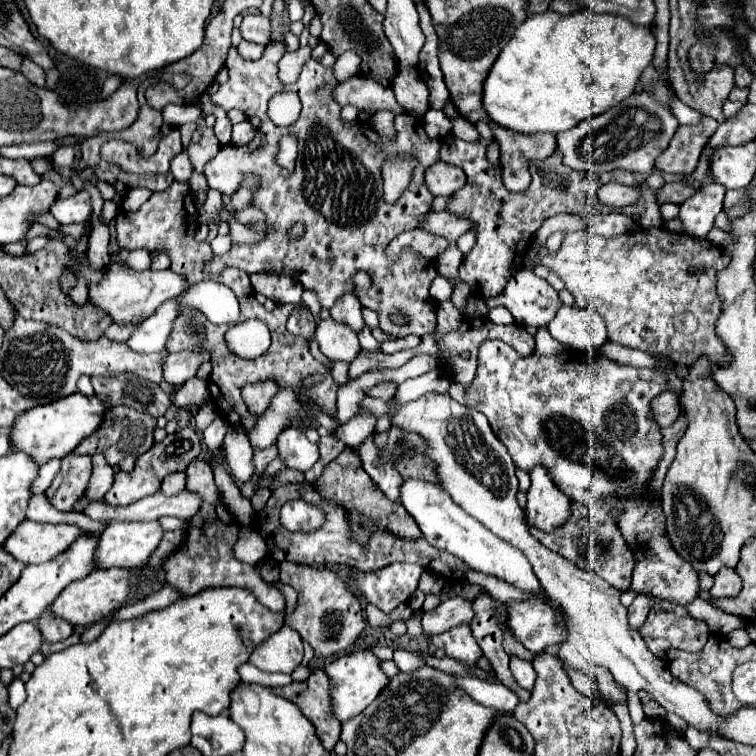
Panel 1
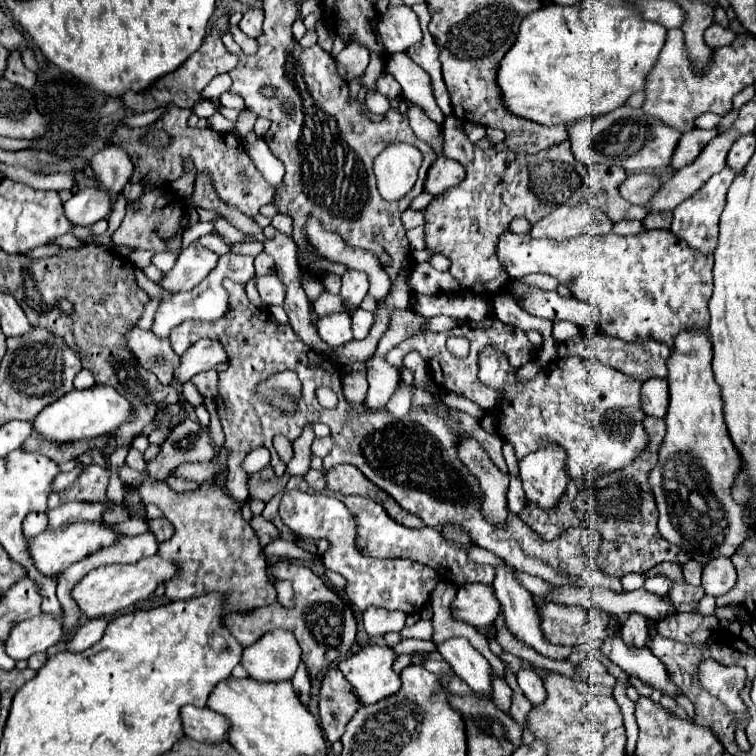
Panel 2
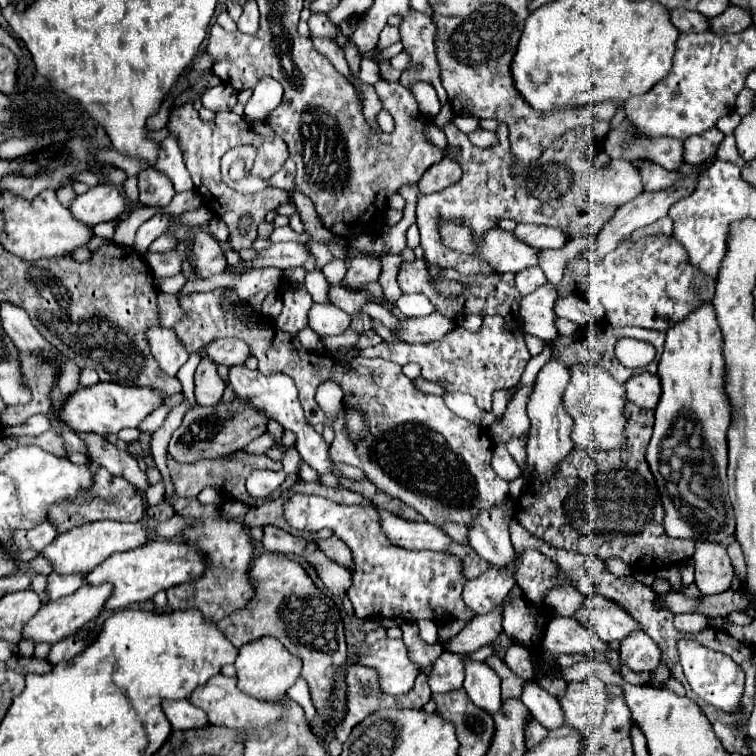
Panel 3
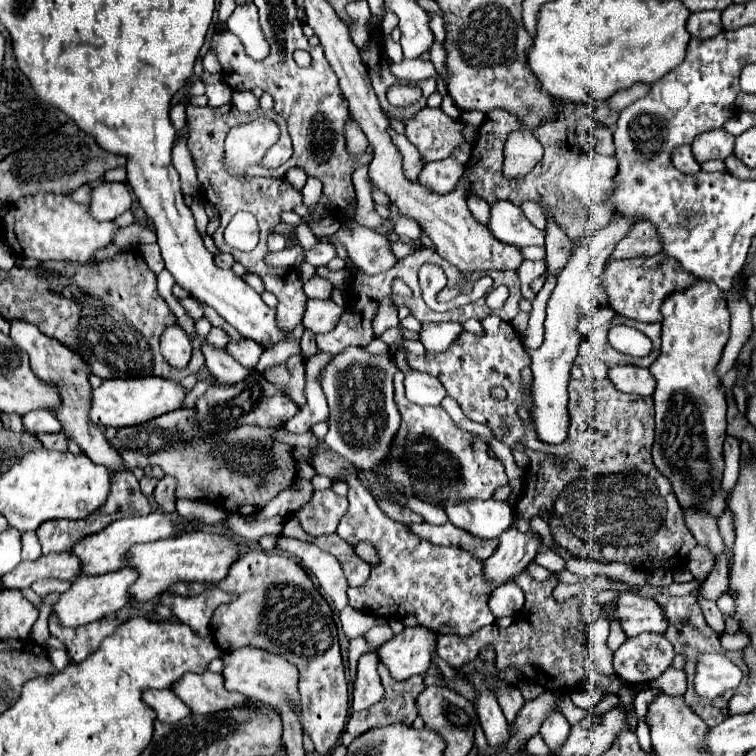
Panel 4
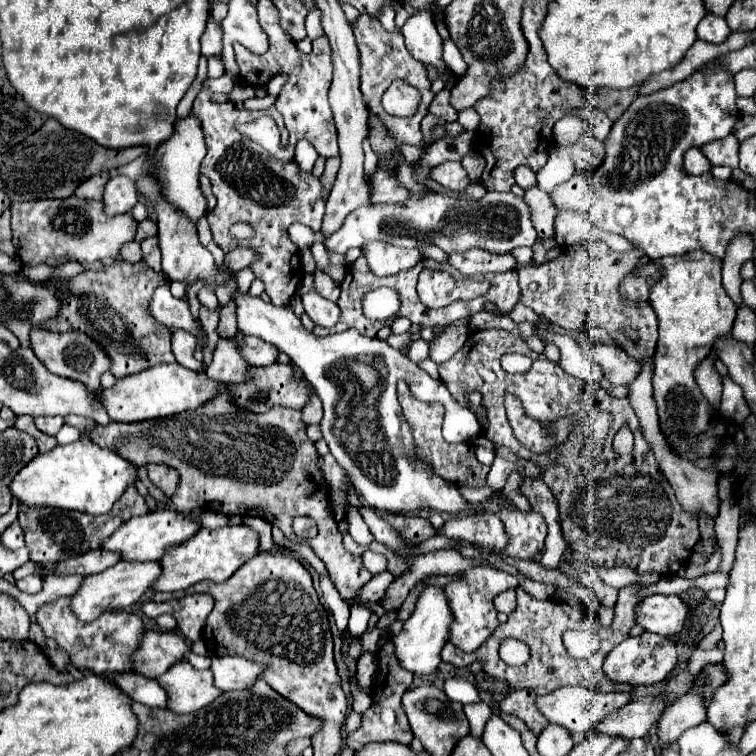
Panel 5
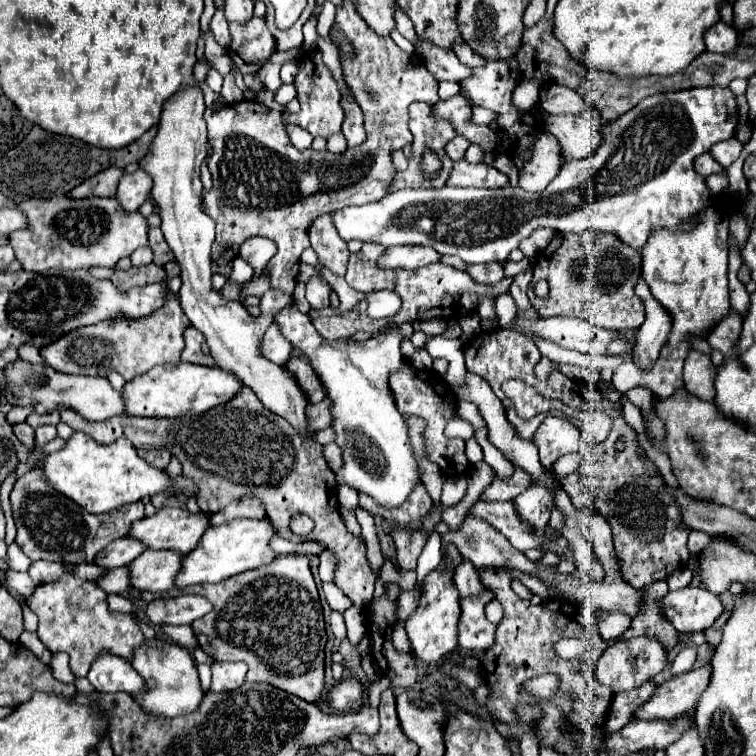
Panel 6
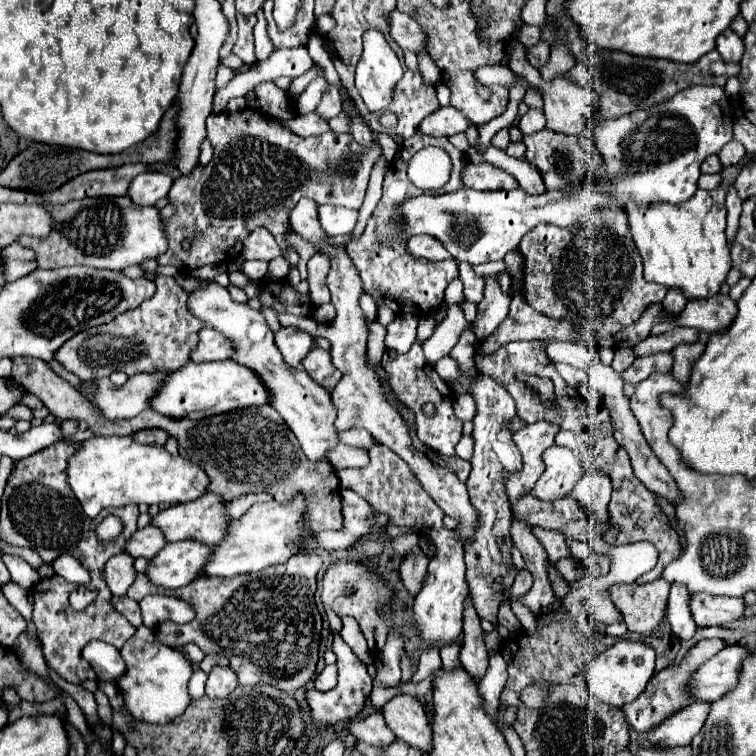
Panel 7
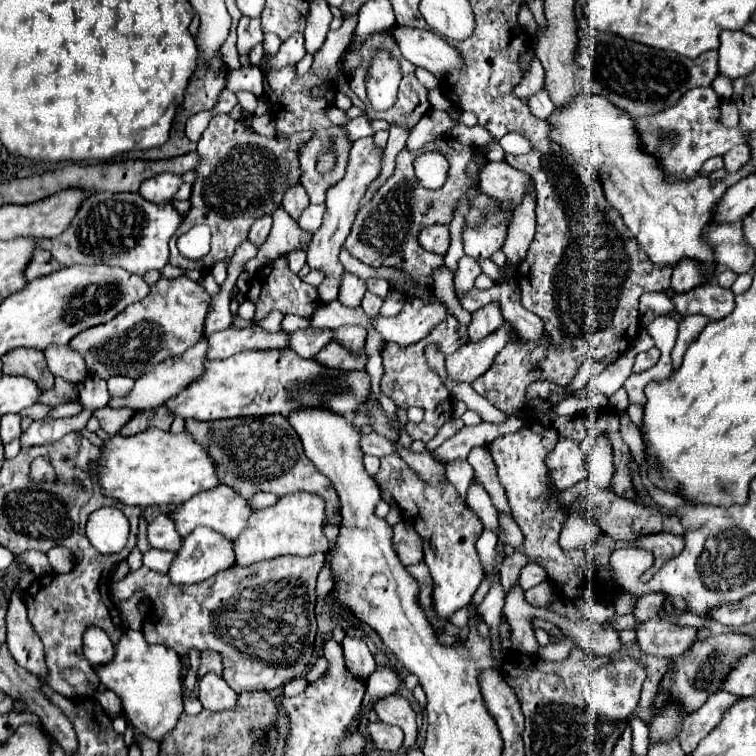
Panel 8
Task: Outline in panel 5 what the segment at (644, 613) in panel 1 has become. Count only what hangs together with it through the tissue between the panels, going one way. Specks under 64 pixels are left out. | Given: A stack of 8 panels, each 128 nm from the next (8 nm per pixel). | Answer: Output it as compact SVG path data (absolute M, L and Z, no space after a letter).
M644 632L642 636L626 638L624 642L620 642L606 656L606 660L604 660L604 674L608 676L608 680L618 682L618 684L630 684L630 686L654 684L654 682L664 680L672 672L676 660L678 660L678 654L676 654L676 646L672 642L668 642L664 636Z

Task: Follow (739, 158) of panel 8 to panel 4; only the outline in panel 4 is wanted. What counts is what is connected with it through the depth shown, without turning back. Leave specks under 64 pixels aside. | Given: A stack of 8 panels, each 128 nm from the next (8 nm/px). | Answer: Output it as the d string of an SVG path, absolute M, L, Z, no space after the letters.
M722 128L704 132L692 142L692 152L696 154L698 162L706 162L714 158L726 160L728 156L734 154L734 136Z

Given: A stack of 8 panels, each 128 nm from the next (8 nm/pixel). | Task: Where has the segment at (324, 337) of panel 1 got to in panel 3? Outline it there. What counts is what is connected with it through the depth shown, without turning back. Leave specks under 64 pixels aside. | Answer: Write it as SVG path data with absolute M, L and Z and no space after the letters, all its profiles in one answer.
M312 304L308 310L308 326L320 336L336 336L350 326L350 316L334 304Z

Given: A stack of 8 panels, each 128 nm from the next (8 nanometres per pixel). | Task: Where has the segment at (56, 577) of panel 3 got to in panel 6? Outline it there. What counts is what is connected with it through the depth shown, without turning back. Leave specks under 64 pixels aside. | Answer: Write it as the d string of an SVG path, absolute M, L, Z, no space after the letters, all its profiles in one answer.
M5 570L4 572L4 586L10 591L16 591L24 597L30 596L35 588L36 583L30 578L29 574L22 574L22 572L12 572L12 570Z

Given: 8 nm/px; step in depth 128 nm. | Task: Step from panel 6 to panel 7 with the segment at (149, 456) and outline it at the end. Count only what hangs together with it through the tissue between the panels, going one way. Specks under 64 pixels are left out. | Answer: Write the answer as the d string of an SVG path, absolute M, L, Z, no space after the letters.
M146 428L146 430L138 430L132 434L132 438L140 444L166 444L168 434L160 428Z

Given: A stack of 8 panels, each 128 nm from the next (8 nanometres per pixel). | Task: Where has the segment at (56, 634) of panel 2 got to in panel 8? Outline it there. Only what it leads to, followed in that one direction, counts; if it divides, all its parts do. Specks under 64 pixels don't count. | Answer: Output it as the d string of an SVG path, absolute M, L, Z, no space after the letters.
M196 528L184 538L168 576L174 584L196 584L236 562L234 542L212 528Z

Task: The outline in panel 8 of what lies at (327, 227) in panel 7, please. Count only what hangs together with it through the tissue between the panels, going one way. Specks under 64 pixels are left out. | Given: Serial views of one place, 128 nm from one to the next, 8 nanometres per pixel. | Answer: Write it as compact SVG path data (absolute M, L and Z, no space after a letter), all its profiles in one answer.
M308 204L308 208L302 210L302 214L296 218L296 224L306 230L306 232L316 232L316 228L322 224L322 214L324 214L324 204L320 206L314 206L314 204Z

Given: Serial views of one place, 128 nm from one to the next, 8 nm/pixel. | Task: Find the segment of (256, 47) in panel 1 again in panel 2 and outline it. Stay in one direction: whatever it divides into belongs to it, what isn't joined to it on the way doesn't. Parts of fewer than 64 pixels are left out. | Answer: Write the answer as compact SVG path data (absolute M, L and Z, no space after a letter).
M228 24L228 32L234 36L234 40L238 42L238 46L246 52L246 54L252 54L252 52L256 52L256 42L252 40L252 38L248 38L242 30L240 30L240 26L234 26L234 24Z

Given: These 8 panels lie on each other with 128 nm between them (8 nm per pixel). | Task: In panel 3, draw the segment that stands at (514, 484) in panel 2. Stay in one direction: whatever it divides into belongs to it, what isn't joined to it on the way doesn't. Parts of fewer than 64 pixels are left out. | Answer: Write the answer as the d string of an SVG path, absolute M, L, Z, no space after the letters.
M494 446L492 455L492 468L496 474L504 476L504 480L514 480L516 476L520 476L520 468L516 466L516 462L512 460L512 456L508 454L506 446Z

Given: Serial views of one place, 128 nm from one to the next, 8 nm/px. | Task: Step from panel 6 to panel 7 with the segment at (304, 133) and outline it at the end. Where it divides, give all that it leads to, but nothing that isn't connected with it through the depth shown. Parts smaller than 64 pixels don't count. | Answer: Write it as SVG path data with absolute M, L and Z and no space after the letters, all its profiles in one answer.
M262 82L254 88L258 104L262 110L276 114L278 118L294 118L294 112L288 112L288 104L284 104L284 94L274 82Z

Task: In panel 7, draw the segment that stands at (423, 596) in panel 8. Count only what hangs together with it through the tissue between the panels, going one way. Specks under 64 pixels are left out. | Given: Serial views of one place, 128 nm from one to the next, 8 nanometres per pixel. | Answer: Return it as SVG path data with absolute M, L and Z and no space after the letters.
M414 550L402 558L400 566L400 576L404 582L404 588L408 590L410 596L416 596L422 588L422 582L426 578L426 568L428 568L430 558L422 550Z

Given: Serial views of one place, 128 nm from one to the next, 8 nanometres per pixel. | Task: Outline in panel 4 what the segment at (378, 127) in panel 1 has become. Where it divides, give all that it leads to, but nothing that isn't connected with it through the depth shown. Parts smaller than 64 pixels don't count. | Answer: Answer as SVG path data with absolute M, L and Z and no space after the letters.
M390 128L390 134L392 134L392 138L394 138L396 148L402 152L403 168L408 172L408 178L412 178L412 182L416 182L418 180L418 172L424 168L424 162L422 162L420 154L418 154L416 148L406 140L404 134L396 134L392 128Z

